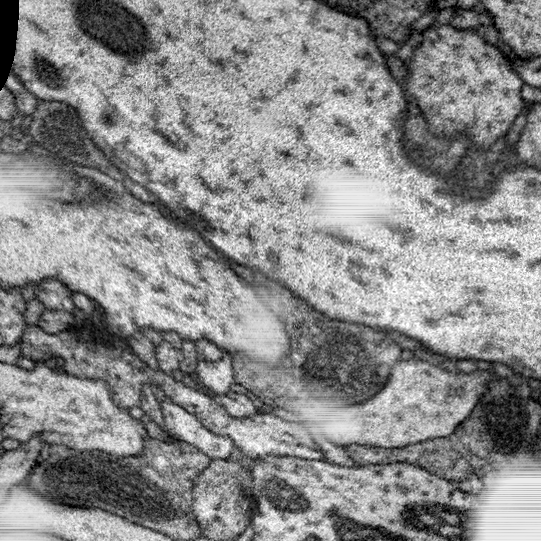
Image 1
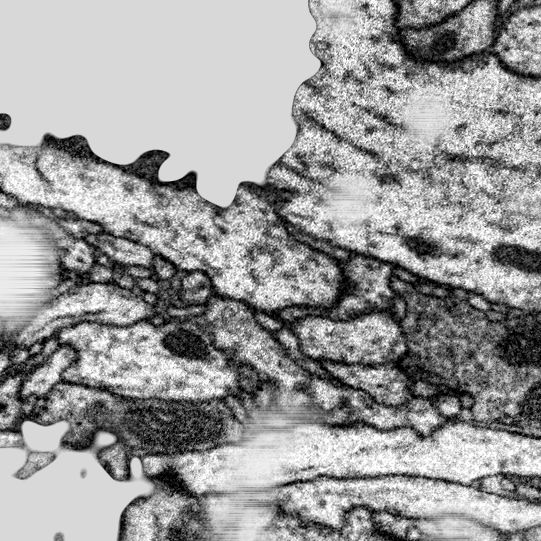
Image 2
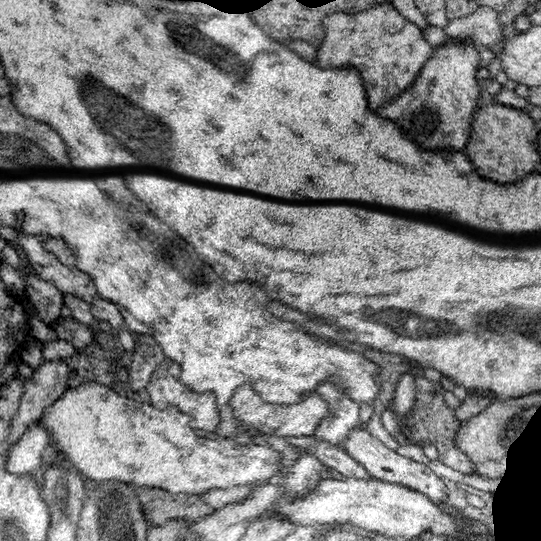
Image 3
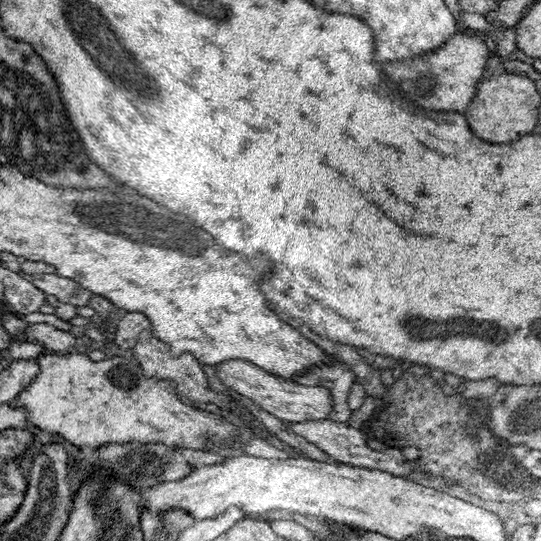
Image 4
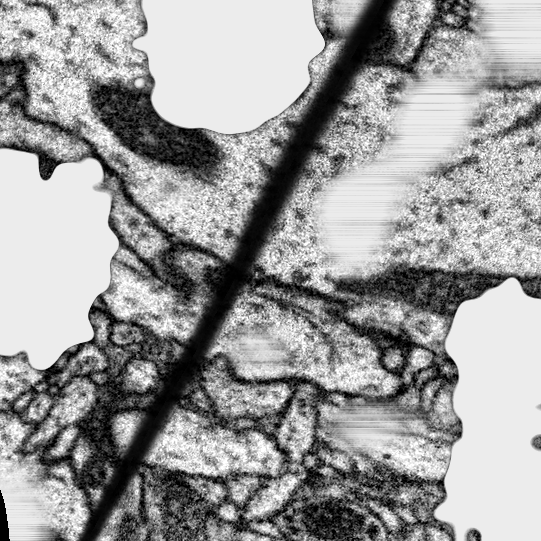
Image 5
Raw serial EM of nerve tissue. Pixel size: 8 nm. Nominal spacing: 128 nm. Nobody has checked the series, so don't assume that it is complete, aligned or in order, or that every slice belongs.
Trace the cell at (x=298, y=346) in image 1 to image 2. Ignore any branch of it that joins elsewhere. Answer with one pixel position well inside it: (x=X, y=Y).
(x=368, y=289)

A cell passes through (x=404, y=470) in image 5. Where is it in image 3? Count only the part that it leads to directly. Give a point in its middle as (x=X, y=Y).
(x=382, y=463)

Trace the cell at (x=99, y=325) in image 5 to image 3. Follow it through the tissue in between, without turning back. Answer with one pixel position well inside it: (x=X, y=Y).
(x=80, y=311)

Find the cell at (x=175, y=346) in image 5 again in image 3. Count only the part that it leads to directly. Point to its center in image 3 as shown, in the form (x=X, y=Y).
(x=148, y=353)

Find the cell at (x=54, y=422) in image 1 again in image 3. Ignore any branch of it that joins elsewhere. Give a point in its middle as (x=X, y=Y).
(x=105, y=437)

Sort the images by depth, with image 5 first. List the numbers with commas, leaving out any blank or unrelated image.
5, 3, 4, 2, 1

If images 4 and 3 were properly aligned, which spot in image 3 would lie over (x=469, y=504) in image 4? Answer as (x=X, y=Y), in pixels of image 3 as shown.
(x=483, y=516)

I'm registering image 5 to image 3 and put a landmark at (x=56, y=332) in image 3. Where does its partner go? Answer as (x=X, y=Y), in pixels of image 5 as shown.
(x=78, y=365)

